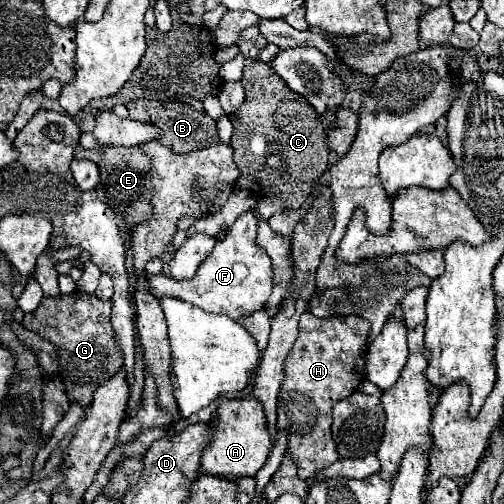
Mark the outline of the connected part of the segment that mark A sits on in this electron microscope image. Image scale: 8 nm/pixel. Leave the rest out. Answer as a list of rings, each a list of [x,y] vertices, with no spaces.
[[[254,397],[222,401],[212,421],[214,421],[216,433],[214,433],[212,445],[202,455],[202,467],[200,467],[202,473],[218,475],[218,477],[234,477],[234,479],[254,477],[258,469],[264,465],[272,447],[262,403],[256,401]]]

